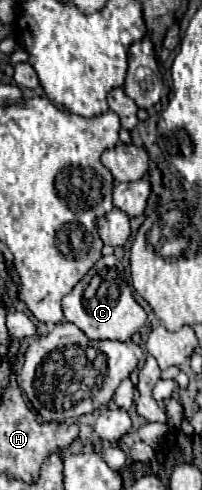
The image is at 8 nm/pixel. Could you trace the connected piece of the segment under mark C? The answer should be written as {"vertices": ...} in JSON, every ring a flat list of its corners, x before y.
{"vertices":[[102,256,88,274,62,298,62,312,68,322,76,324,88,338,126,342,146,322,144,308,134,300,132,288,126,282,124,266,116,256]]}

